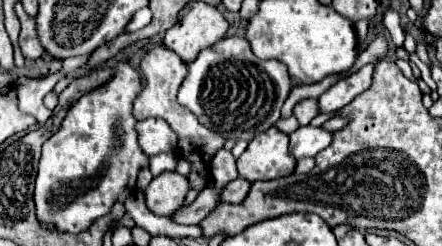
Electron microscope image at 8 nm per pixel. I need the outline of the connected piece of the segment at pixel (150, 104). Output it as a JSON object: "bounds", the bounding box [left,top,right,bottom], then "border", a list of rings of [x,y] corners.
{"bounds":[132,46,224,190],"border":[[[154,46],[154,48],[150,48],[144,54],[144,58],[140,62],[140,74],[142,74],[142,80],[144,80],[144,88],[142,88],[142,92],[136,96],[136,100],[132,104],[132,116],[136,120],[146,120],[146,118],[154,116],[154,118],[162,118],[162,120],[168,122],[168,126],[178,136],[178,148],[180,148],[178,152],[180,152],[180,156],[186,158],[186,160],[192,160],[192,156],[196,156],[202,162],[202,164],[198,164],[200,168],[192,168],[190,174],[188,174],[190,188],[204,190],[206,186],[212,184],[212,174],[210,174],[212,158],[224,146],[224,138],[220,134],[210,132],[208,128],[204,128],[190,110],[186,110],[184,106],[180,106],[176,102],[178,88],[182,86],[182,82],[184,82],[184,78],[188,74],[188,66],[170,48],[166,48],[166,46]]]}

